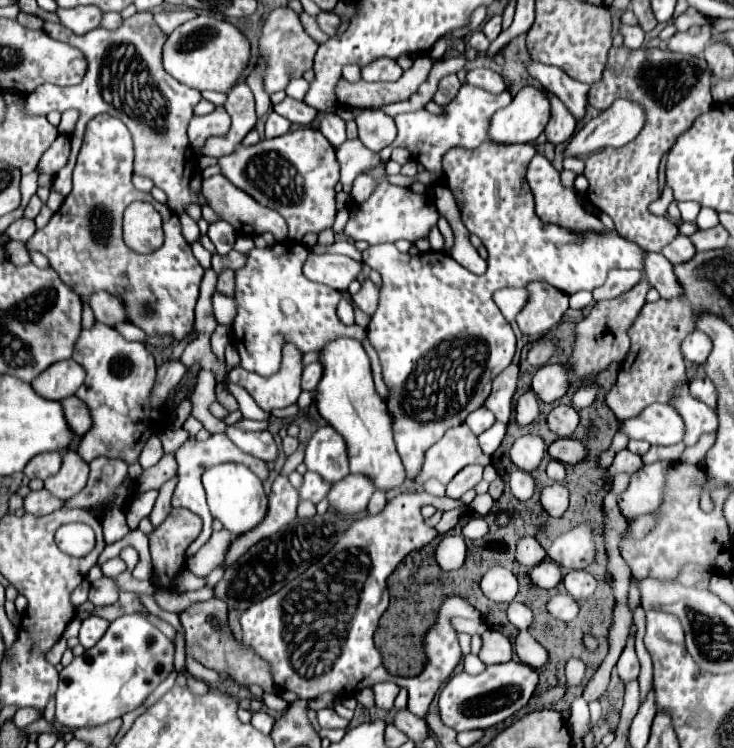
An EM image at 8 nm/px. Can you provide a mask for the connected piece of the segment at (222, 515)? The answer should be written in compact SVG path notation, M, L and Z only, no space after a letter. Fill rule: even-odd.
M221 463L207 469L203 475L203 487L207 491L207 505L211 515L219 519L233 537L255 529L255 525L259 525L259 521L263 521L267 513L267 495L263 491L263 485L259 477L245 465Z

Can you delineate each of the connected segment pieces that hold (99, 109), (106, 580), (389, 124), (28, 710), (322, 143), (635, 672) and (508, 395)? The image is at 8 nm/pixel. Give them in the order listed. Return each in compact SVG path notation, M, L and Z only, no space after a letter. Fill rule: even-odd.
M135 13L133 17L125 19L117 31L107 31L103 27L91 29L91 33L77 37L63 29L63 25L45 23L45 33L53 39L69 43L83 51L89 61L89 69L85 79L75 87L55 87L55 85L41 85L33 93L23 99L23 113L37 115L37 103L49 103L55 111L65 109L79 109L81 117L77 121L75 131L71 133L71 157L69 163L53 177L53 189L61 195L71 193L71 173L75 167L79 147L85 135L87 123L99 115L109 113L121 119L129 133L133 135L135 143L135 175L149 177L155 187L165 191L167 205L183 213L187 205L207 205L207 199L201 193L191 193L189 179L193 175L195 155L189 151L187 139L187 125L193 117L193 107L201 101L201 93L175 81L171 75L165 73L161 63L161 51L167 41L167 35L159 29L153 21L151 13Z
M101 577L91 583L89 599L93 605L109 605L117 601L117 583L111 577Z
M365 109L355 117L355 121L359 127L359 139L373 151L381 151L397 137L395 121L381 109Z
M21 707L21 709L15 713L15 717L13 717L15 721L13 721L13 723L15 723L17 727L23 729L23 727L31 725L33 721L37 721L37 719L41 719L41 717L43 717L43 713L41 713L39 709L33 709L33 707Z
M311 127L289 131L257 145L239 145L233 153L219 159L221 173L257 203L283 215L289 225L289 239L301 241L305 233L321 233L333 227L335 185L339 183L339 163L333 145Z
M629 635L629 641L627 641L627 647L623 649L623 653L617 661L617 673L619 673L619 679L625 685L639 677L639 659L635 655L635 641L633 641L631 635Z
M511 363L493 381L493 391L487 397L485 407L495 415L497 421L507 423L511 417L511 403L513 403L513 395L517 391L517 373L519 373L519 365Z

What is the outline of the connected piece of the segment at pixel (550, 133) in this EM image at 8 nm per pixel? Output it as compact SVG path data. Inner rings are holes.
M551 97L551 121L545 127L545 135L547 141L551 141L553 145L565 143L571 139L575 131L575 119L573 115L567 111L567 107L559 101L559 97Z

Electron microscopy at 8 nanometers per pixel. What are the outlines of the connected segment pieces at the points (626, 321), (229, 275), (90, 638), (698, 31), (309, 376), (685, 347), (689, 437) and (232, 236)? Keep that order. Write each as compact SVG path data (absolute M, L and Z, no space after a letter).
M643 277L631 291L621 293L615 299L609 301L597 301L595 307L591 309L591 313L577 323L575 331L577 331L577 343L573 349L573 355L569 359L569 365L573 367L573 373L581 379L593 379L595 375L599 375L609 363L617 361L623 363L625 355L629 351L629 337L627 337L627 329L631 327L633 319L639 315L641 307L645 305L645 295L651 289L651 283L647 281L647 277Z
M233 269L221 271L219 281L217 281L217 291L221 291L221 295L233 297L233 293L235 293L235 271Z
M89 617L81 623L81 631L79 631L79 641L85 649L93 647L107 631L109 627L109 621L107 619L101 619L101 617Z
M701 25L701 27L691 27L683 33L677 31L669 41L669 49L697 57L703 53L709 41L711 41L711 25Z
M319 361L307 365L305 371L303 371L303 383L301 383L301 387L303 387L305 391L315 389L317 383L319 383L319 377L323 377L323 365L319 365Z
M695 329L685 337L685 341L681 345L681 353L685 359L689 359L697 365L703 365L703 361L707 361L709 353L711 353L711 339L703 331Z
M679 395L673 399L675 411L683 417L685 423L685 445L697 443L701 433L717 429L717 413L711 411L705 403L691 395Z
M219 221L219 223L213 223L209 225L209 239L213 241L217 253L221 257L225 257L233 245L235 245L235 239L237 239L237 231L227 223L227 221Z

